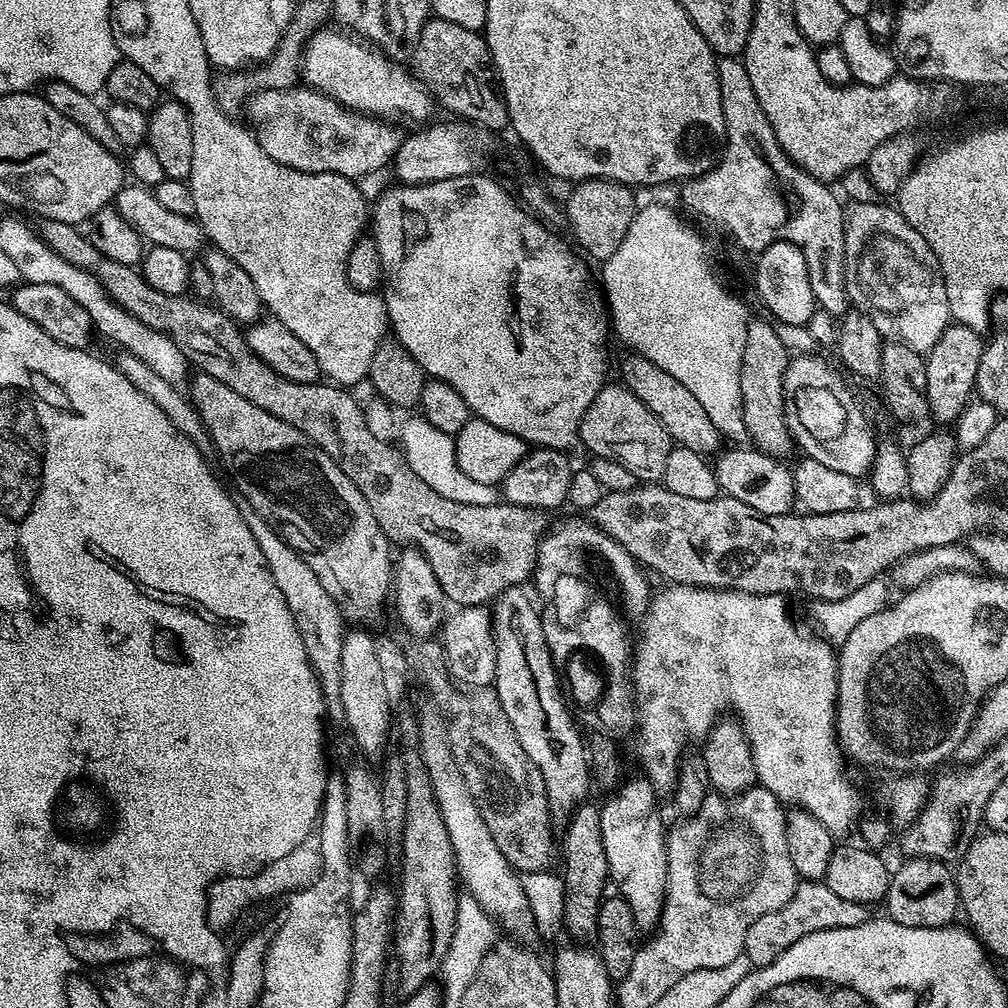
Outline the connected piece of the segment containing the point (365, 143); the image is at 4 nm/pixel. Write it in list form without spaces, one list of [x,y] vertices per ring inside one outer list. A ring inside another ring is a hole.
[[[265,88],[247,101],[246,112],[252,119],[251,131],[256,140],[282,166],[303,172],[329,172],[359,178],[393,163],[402,132],[395,123],[343,108],[336,100],[323,96],[314,88]]]

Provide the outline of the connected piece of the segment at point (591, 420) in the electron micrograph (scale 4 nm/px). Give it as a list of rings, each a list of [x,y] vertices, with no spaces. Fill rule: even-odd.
[[[605,383],[598,390],[594,402],[590,402],[580,423],[579,443],[584,443],[593,457],[616,460],[649,481],[659,481],[664,475],[668,451],[674,446],[673,438],[666,426],[646,410],[646,402],[642,402],[642,398],[635,396],[623,383],[615,383]]]

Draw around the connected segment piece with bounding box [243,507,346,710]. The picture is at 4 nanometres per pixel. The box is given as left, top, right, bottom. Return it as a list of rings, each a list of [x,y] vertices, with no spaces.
[[[245,507],[243,513],[245,522],[250,526],[250,534],[254,534],[266,566],[274,582],[278,582],[278,590],[282,590],[282,598],[286,598],[286,606],[290,608],[290,614],[298,626],[312,673],[320,682],[320,692],[324,695],[325,705],[329,709],[339,709],[342,694],[342,642],[346,631],[346,618],[340,613],[334,598],[326,594],[322,582],[318,582],[318,574],[310,570],[307,562],[255,510]]]

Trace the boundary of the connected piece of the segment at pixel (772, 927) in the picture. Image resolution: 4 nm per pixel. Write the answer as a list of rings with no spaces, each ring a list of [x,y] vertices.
[[[806,880],[797,883],[794,894],[786,906],[774,910],[770,914],[762,914],[750,930],[746,930],[746,942],[744,943],[744,956],[750,958],[753,968],[765,968],[773,964],[794,942],[806,938],[815,932],[825,932],[835,928],[849,928],[858,926],[869,919],[870,912],[867,907],[858,902],[845,902],[838,898],[834,890],[830,890],[819,880]]]

